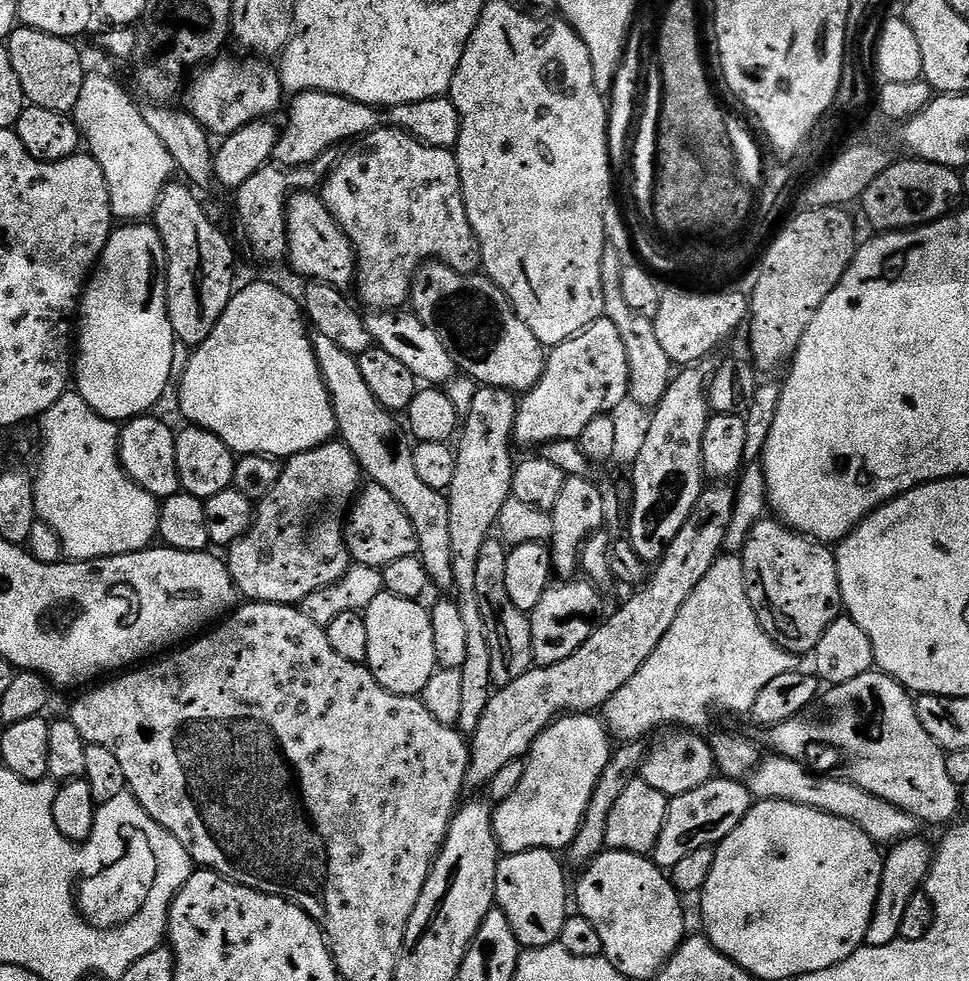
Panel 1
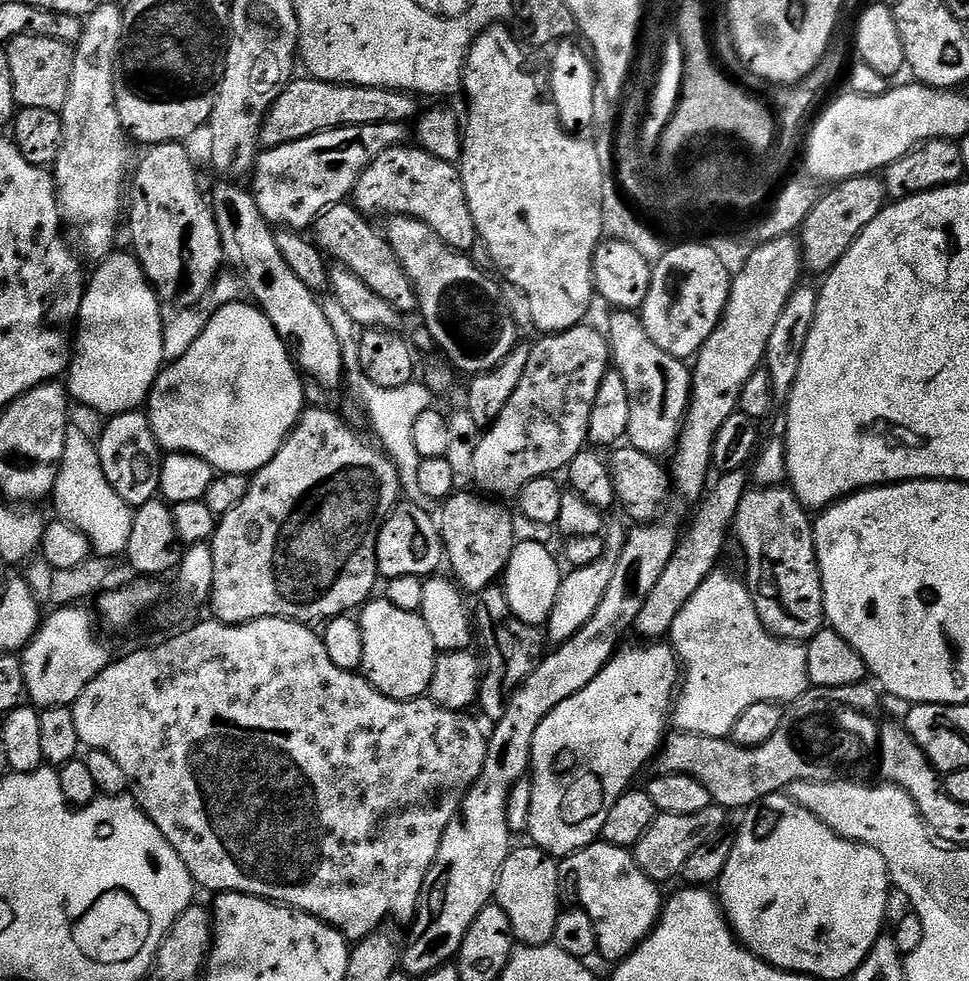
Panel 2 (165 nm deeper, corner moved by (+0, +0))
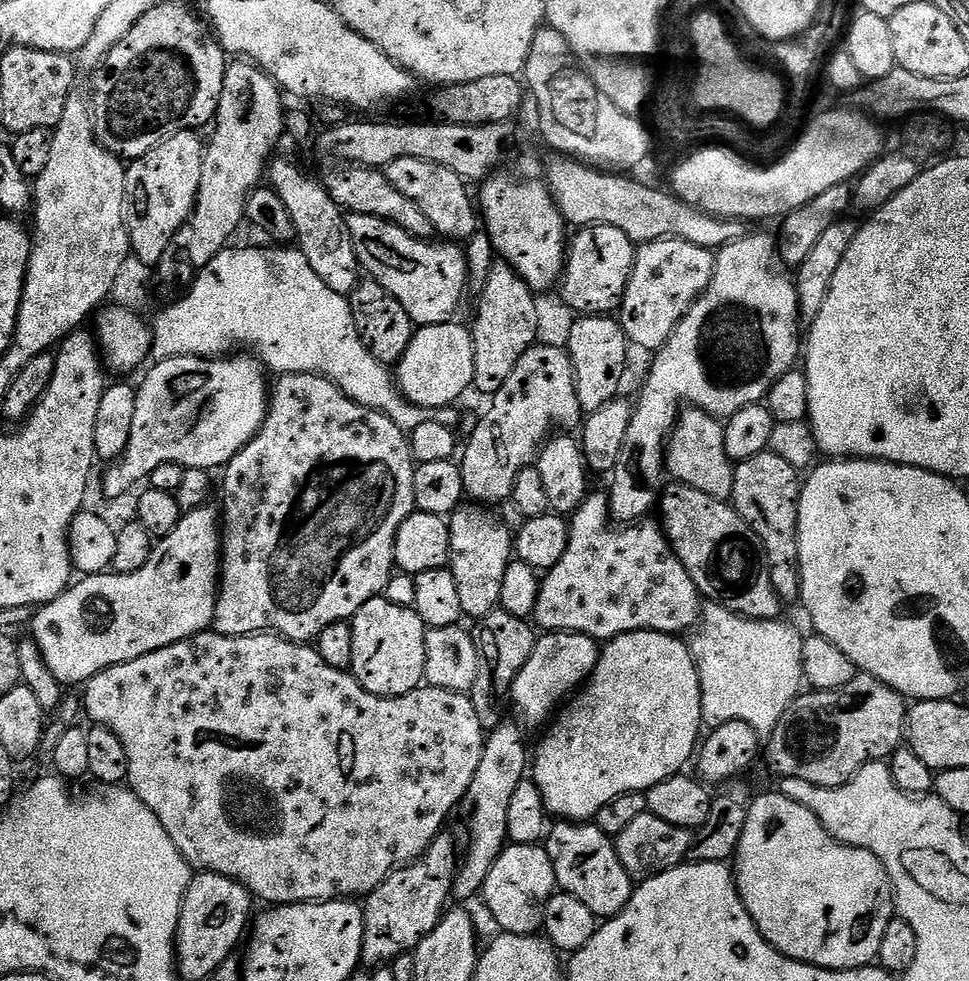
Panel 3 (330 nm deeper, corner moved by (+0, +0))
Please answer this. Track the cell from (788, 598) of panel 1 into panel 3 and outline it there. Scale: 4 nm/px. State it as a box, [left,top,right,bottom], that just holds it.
[731,450,802,601]

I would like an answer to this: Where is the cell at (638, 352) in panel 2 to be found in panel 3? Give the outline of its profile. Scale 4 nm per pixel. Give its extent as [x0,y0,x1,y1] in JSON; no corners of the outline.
[666,407,736,501]

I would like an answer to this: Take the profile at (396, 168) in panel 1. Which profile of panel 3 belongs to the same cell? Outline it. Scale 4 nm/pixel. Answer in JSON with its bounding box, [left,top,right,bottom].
[386,158,478,242]

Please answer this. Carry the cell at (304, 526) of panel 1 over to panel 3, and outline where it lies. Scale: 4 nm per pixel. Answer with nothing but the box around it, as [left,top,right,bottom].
[212,372,417,642]

